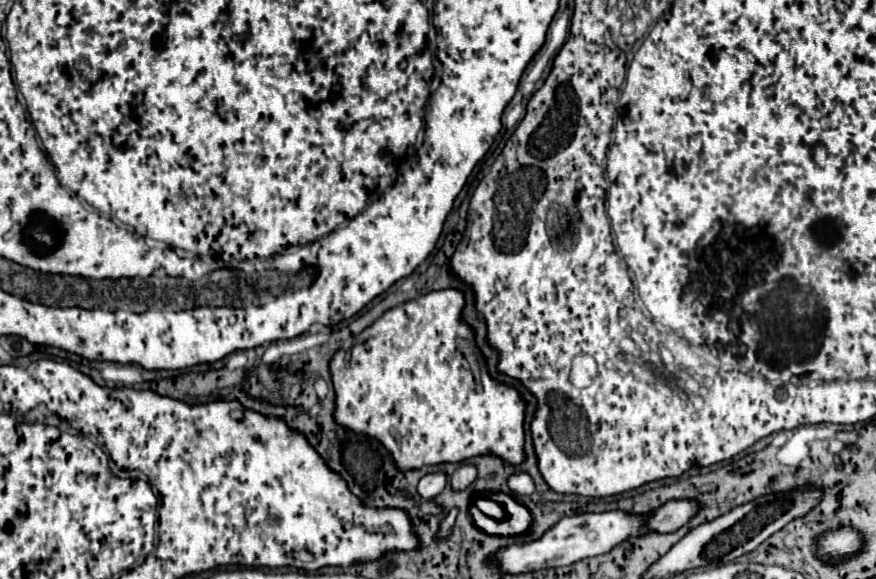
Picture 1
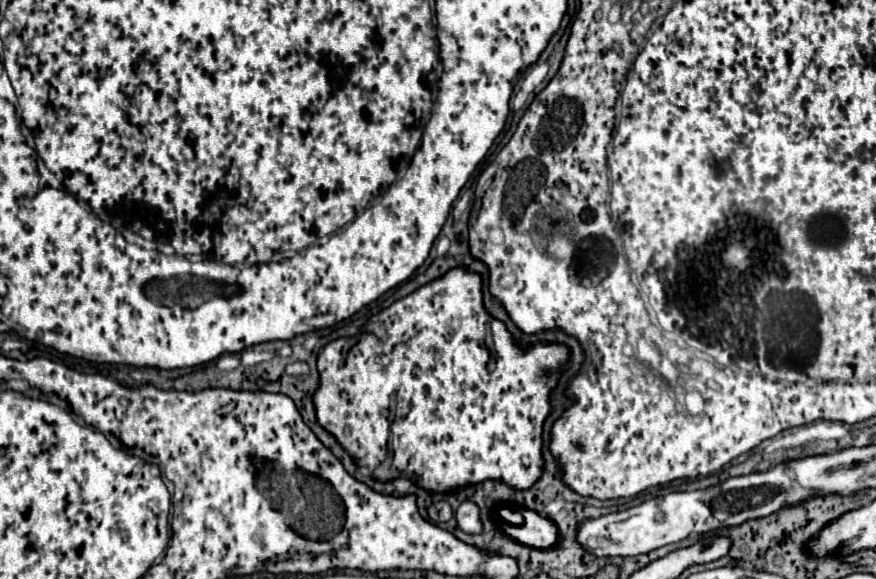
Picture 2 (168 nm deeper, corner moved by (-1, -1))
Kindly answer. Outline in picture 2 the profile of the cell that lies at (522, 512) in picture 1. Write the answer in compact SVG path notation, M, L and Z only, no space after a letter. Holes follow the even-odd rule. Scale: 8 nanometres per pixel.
M522 510L522 516L524 516L524 524L522 526L512 526L512 524L502 524L502 530L518 540L520 544L526 544L526 546L532 546L532 548L540 548L540 550L546 550L546 548L554 548L560 540L560 532L558 532L558 526L532 512L532 510Z

